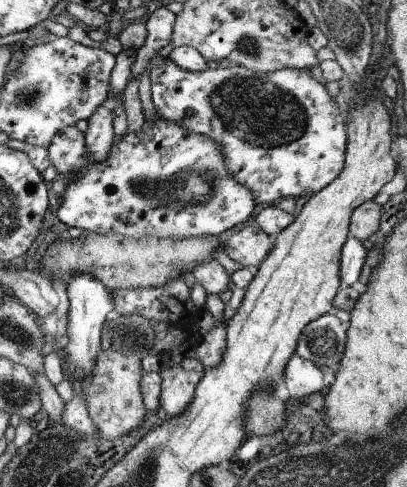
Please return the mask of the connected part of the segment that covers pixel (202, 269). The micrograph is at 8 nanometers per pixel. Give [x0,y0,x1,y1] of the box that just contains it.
[191,260,231,298]

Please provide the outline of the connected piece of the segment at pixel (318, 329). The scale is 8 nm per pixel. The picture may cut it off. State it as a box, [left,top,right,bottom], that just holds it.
[294,312,347,367]

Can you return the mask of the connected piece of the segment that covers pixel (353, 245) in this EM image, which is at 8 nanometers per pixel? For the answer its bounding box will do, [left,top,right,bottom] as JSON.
[339,235,366,289]

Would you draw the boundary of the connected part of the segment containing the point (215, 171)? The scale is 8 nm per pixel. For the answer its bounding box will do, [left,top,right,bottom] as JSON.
[46,116,256,239]

